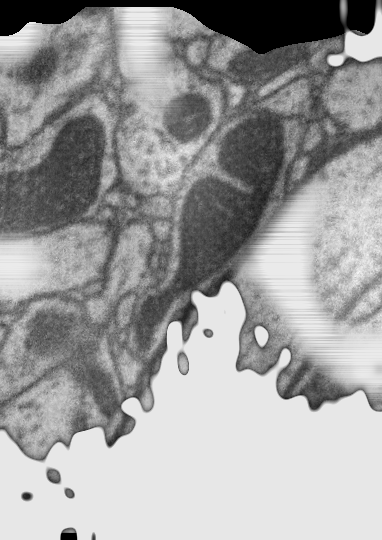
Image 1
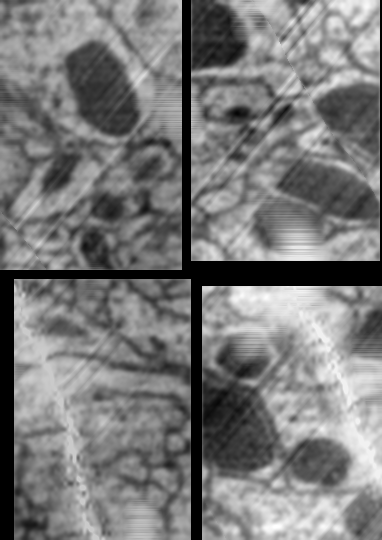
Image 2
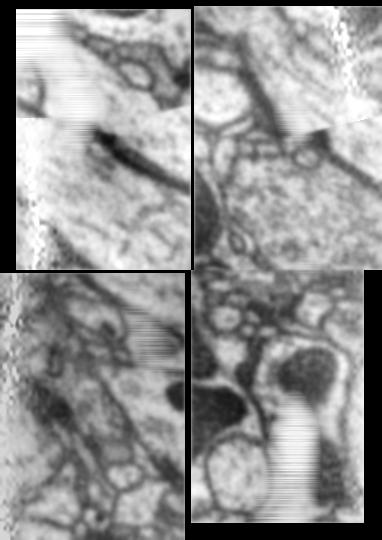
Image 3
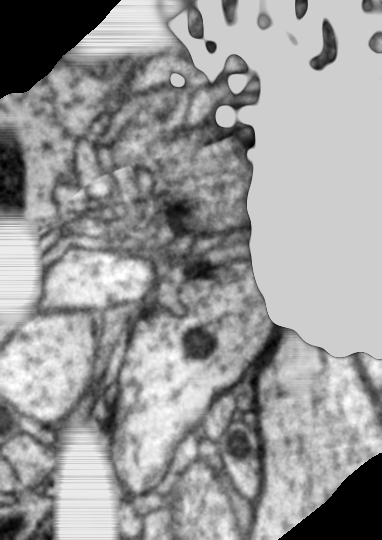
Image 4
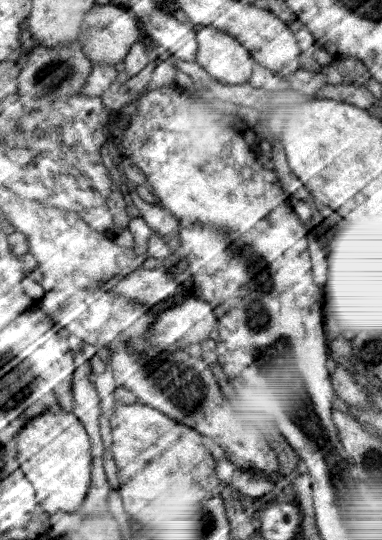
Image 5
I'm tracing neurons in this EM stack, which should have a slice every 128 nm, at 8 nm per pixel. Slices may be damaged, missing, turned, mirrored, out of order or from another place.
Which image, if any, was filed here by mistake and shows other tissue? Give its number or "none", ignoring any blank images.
2

